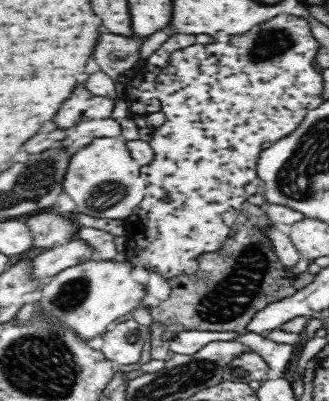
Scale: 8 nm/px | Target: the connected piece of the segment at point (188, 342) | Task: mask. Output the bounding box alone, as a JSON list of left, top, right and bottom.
[169,330,241,355]

